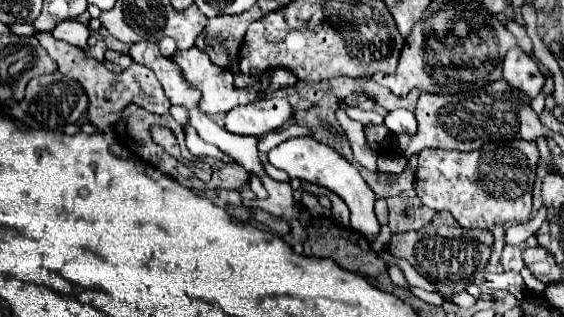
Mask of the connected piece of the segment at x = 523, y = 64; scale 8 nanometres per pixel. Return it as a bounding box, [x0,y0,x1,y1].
[503,46,545,100]

